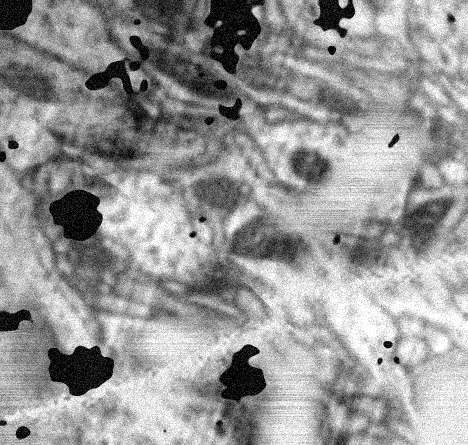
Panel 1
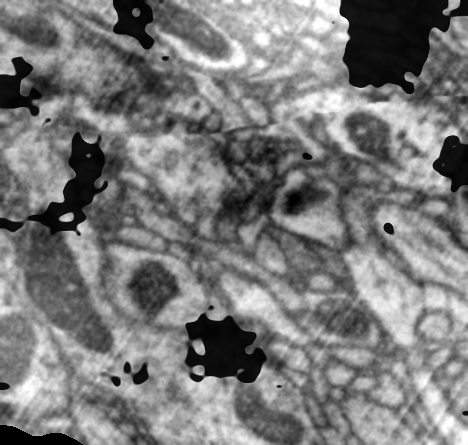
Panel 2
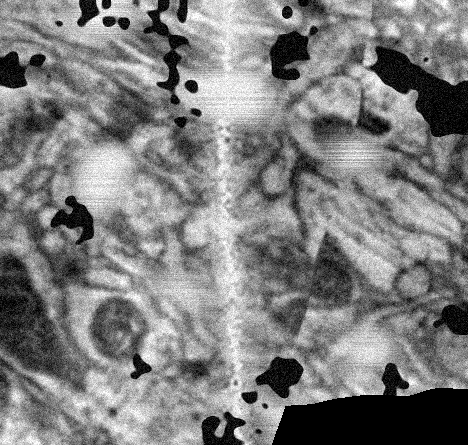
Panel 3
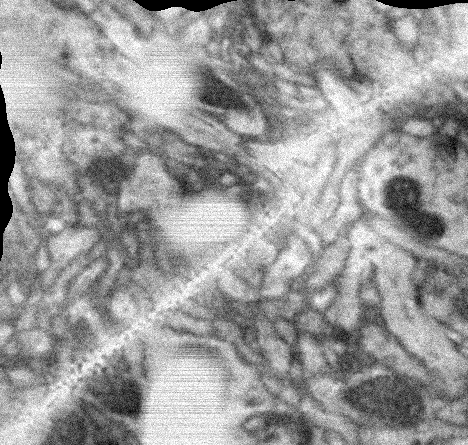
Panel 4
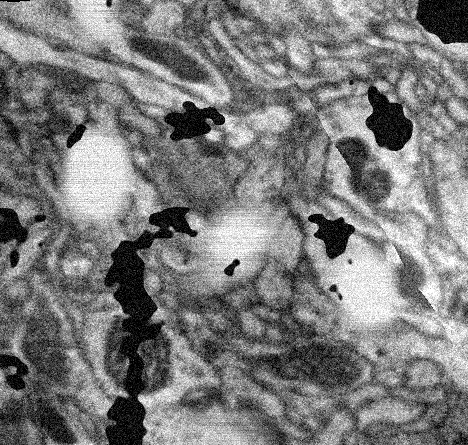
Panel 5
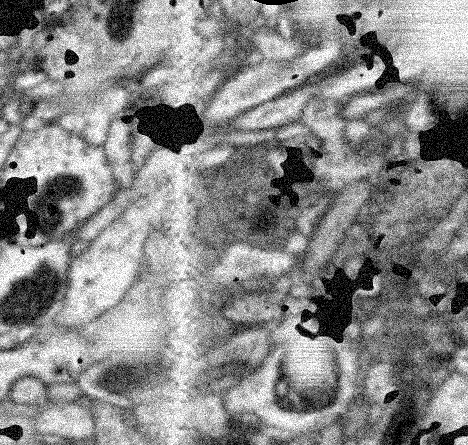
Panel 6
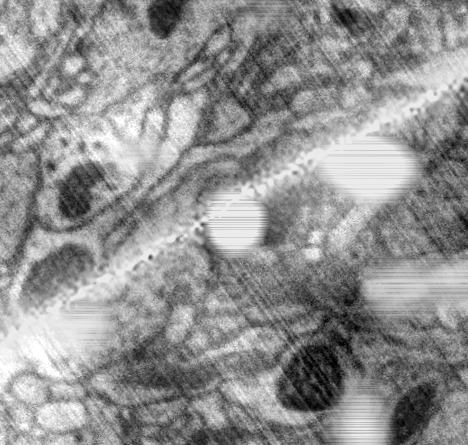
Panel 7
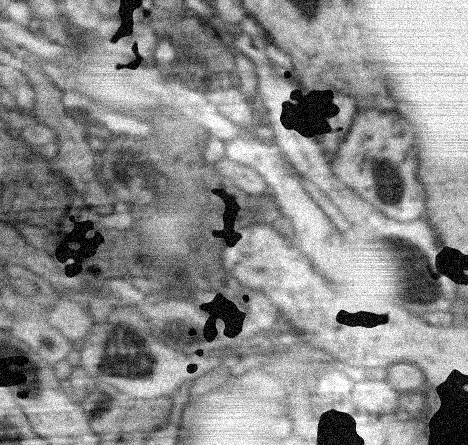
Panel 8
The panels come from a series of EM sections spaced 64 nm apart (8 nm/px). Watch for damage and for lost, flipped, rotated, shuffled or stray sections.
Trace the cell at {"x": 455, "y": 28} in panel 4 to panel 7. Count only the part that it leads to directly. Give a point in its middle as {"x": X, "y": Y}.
{"x": 44, "y": 12}

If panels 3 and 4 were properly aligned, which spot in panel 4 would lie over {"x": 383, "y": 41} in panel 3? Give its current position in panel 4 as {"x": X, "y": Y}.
{"x": 439, "y": 141}

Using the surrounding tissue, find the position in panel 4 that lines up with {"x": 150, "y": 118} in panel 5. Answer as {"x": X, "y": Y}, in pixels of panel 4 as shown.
{"x": 201, "y": 162}

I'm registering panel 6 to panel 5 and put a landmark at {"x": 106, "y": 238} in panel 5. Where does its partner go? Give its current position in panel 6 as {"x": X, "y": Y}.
{"x": 334, "y": 256}

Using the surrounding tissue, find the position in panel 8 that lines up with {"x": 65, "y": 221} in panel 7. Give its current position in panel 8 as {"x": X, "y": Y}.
{"x": 397, "y": 213}

